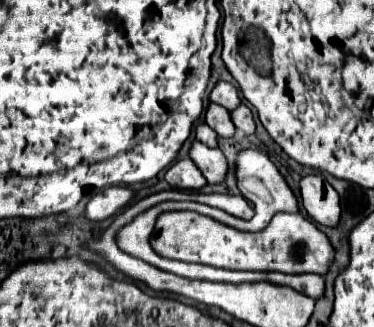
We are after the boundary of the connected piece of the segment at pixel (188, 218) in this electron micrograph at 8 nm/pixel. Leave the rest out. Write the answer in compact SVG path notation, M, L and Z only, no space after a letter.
M163 212L157 218L151 246L167 258L207 264L225 270L259 270L259 272L287 272L305 274L315 272L325 276L335 260L335 248L329 238L303 214L275 214L261 232L241 232L211 220L197 212Z

